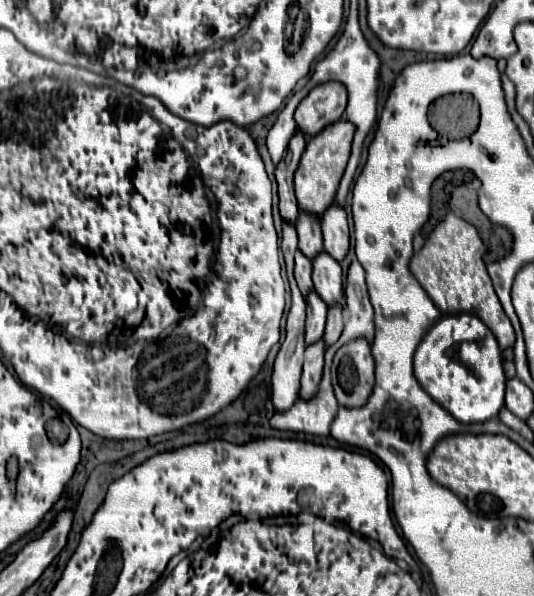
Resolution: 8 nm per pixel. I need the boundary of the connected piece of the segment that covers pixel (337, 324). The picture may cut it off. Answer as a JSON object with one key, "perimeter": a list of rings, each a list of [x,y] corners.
{"perimeter":[[[340,305],[330,307],[328,309],[328,319],[326,319],[326,331],[324,331],[324,337],[322,337],[326,349],[332,347],[338,341],[342,329],[344,329],[344,323],[342,323],[342,307]]]}

